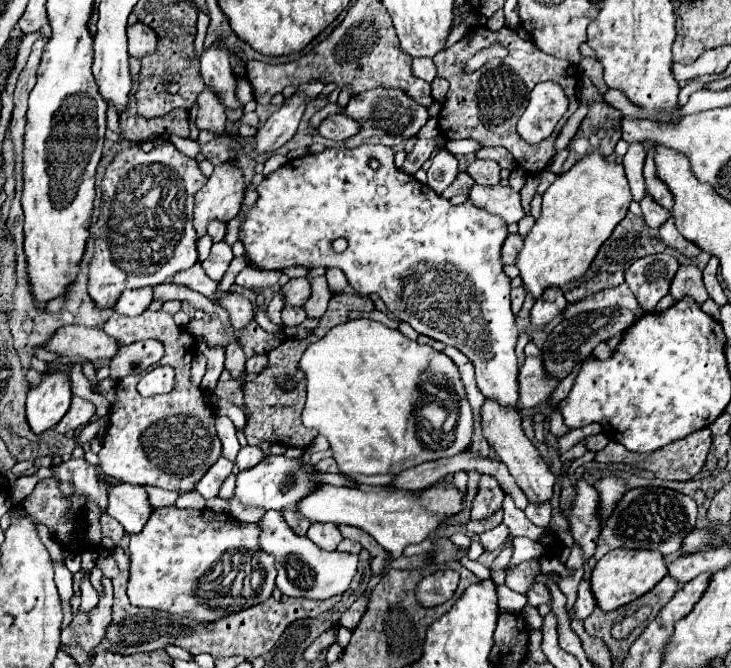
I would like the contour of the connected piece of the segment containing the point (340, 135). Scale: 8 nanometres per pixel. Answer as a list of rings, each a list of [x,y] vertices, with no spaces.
[[[338,114],[338,116],[330,116],[326,118],[320,126],[318,126],[320,136],[328,138],[328,140],[336,140],[342,142],[354,134],[360,132],[360,124],[356,124],[356,120],[352,120],[346,114]]]

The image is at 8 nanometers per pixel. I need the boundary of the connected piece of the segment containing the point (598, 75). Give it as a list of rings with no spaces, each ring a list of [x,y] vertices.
[[[582,58],[578,66],[580,66],[580,72],[582,72],[584,76],[588,76],[588,78],[598,86],[598,90],[600,90],[602,94],[608,90],[606,82],[604,82],[604,78],[602,78],[602,64],[600,64],[596,58]]]

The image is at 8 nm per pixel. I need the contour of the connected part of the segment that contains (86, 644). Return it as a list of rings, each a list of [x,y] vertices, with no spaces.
[[[102,578],[104,584],[104,596],[98,600],[96,608],[90,612],[80,610],[80,596],[72,596],[72,622],[68,628],[62,630],[62,642],[64,644],[80,644],[82,648],[88,648],[92,652],[106,636],[106,628],[112,624],[112,582],[108,578]]]

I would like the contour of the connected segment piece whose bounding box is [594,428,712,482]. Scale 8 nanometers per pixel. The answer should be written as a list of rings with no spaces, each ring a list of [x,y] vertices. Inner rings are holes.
[[[708,428],[700,430],[700,432],[694,432],[692,436],[686,436],[684,440],[678,440],[676,444],[668,444],[656,452],[648,452],[648,454],[634,454],[634,452],[628,452],[622,444],[616,444],[614,440],[608,442],[608,446],[600,452],[596,452],[596,462],[602,462],[602,464],[630,464],[630,466],[636,466],[636,468],[642,468],[642,470],[650,470],[656,478],[660,480],[678,480],[678,482],[690,482],[704,466],[706,462],[706,456],[708,456],[708,450],[710,450],[710,444],[712,444],[712,434]]]

